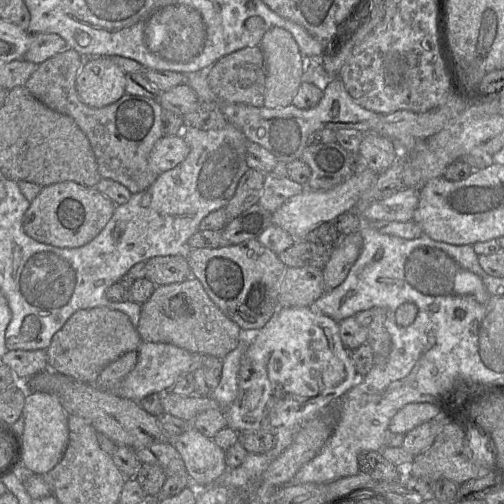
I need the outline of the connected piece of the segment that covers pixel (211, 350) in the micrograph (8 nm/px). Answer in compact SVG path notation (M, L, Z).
M194 277L156 286L150 298L141 304L136 328L144 342L169 343L193 353L220 359L237 347L242 331L238 324L222 313Z

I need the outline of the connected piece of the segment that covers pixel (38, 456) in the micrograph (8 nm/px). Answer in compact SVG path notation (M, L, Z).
M27 392L22 416L24 431L21 436L21 464L34 474L43 475L56 466L65 452L68 444L68 415L55 395Z

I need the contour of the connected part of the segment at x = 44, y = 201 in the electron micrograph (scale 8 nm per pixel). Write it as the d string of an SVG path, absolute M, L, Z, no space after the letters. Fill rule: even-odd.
M64 181L41 188L24 213L24 232L34 240L59 248L75 248L93 240L111 219L116 204L95 187Z

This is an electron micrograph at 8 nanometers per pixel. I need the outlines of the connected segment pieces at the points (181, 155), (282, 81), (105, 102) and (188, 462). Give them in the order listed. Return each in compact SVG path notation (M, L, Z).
M164 135L152 148L150 161L157 172L165 172L183 162L189 152L189 146L182 135Z
M280 27L269 29L263 36L260 49L266 69L266 91L264 106L279 108L292 104L292 99L302 83L303 57L292 34Z
M106 57L85 58L76 78L76 91L87 106L106 107L126 94L126 73Z
M191 424L186 432L168 441L181 455L192 485L198 489L205 488L215 483L228 470L226 451Z

